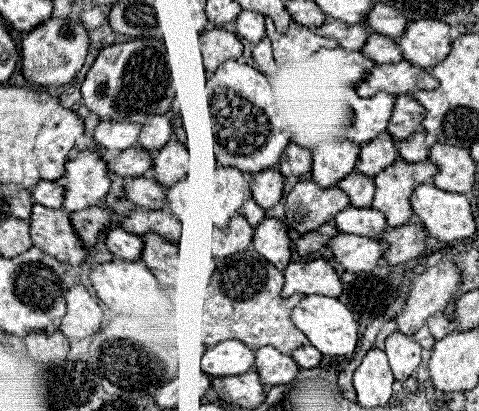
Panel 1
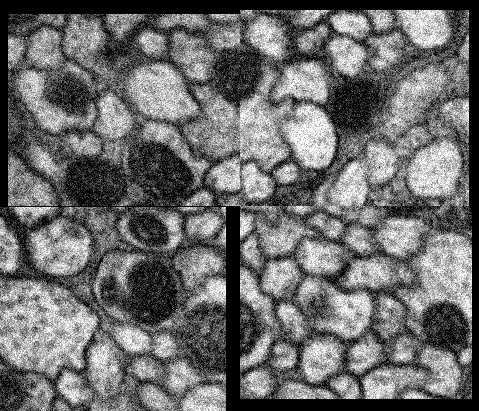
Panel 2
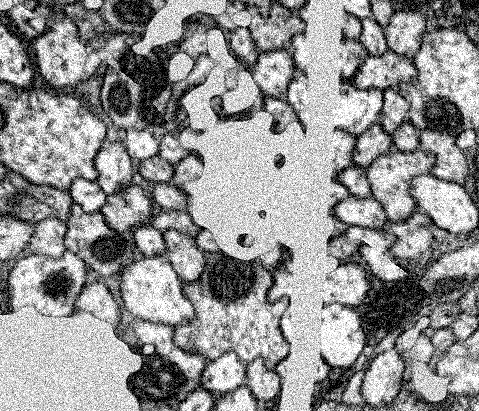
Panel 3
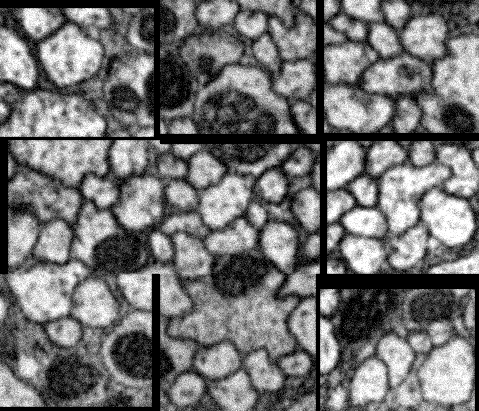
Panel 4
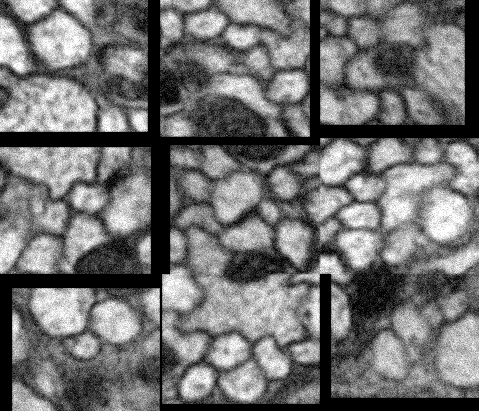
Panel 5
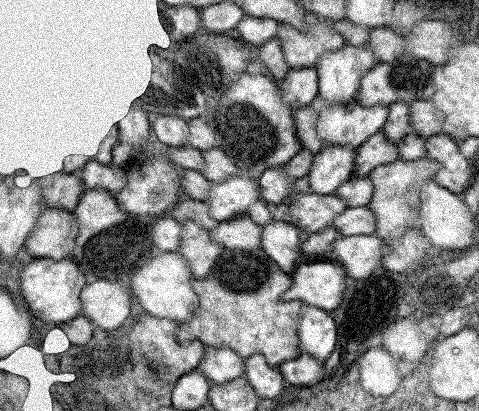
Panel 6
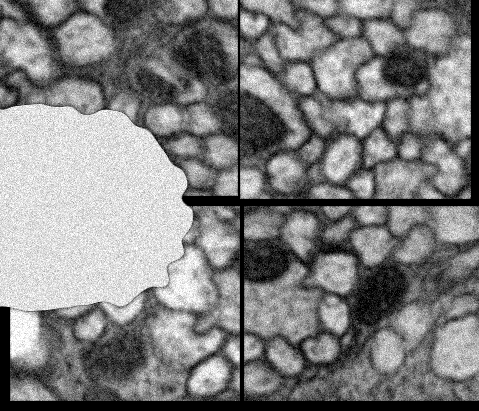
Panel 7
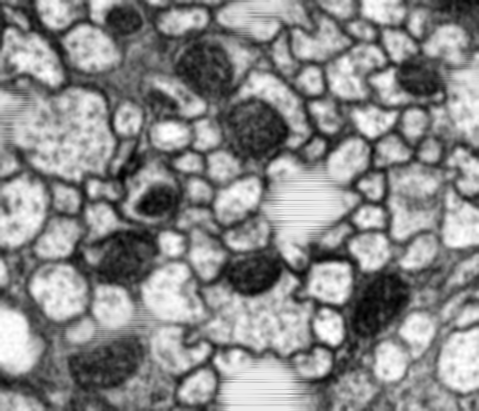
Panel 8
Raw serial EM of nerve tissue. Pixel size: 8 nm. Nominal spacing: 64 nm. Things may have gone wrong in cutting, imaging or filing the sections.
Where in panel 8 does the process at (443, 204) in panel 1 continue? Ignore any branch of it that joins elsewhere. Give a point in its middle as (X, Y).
(466, 226)

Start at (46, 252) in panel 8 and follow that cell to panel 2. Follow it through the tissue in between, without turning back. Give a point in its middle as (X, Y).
(44, 53)

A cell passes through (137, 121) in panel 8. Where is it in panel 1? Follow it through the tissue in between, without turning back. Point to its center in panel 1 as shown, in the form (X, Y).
(87, 178)

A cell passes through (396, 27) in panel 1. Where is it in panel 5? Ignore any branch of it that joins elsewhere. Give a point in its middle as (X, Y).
(378, 1)

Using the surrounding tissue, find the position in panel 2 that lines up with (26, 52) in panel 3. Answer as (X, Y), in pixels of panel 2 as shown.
(23, 244)

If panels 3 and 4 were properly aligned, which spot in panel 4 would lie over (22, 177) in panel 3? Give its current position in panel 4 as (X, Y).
(30, 172)

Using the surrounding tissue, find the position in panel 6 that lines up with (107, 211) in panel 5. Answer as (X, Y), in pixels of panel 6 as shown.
(120, 191)

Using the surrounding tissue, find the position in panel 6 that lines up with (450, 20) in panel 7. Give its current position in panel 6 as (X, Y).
(457, 32)

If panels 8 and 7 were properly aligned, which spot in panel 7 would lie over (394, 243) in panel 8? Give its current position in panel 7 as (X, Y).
(394, 237)

